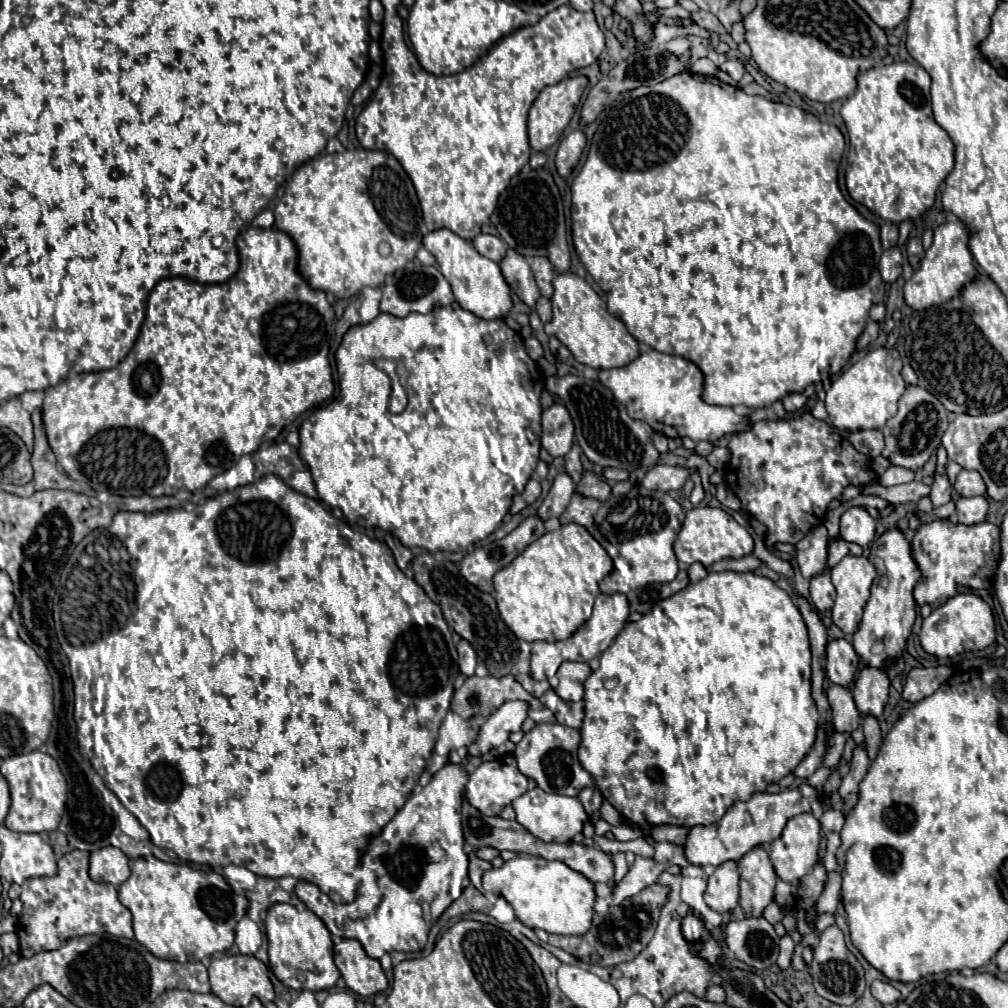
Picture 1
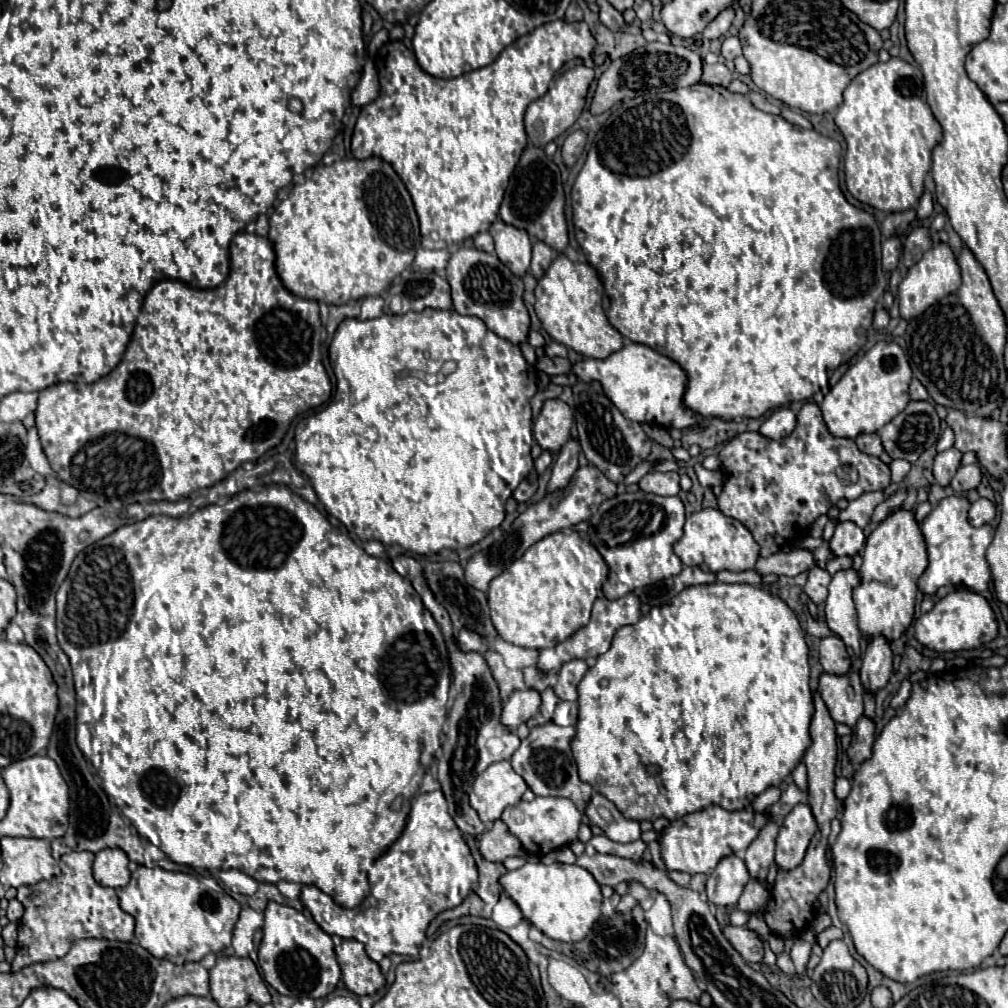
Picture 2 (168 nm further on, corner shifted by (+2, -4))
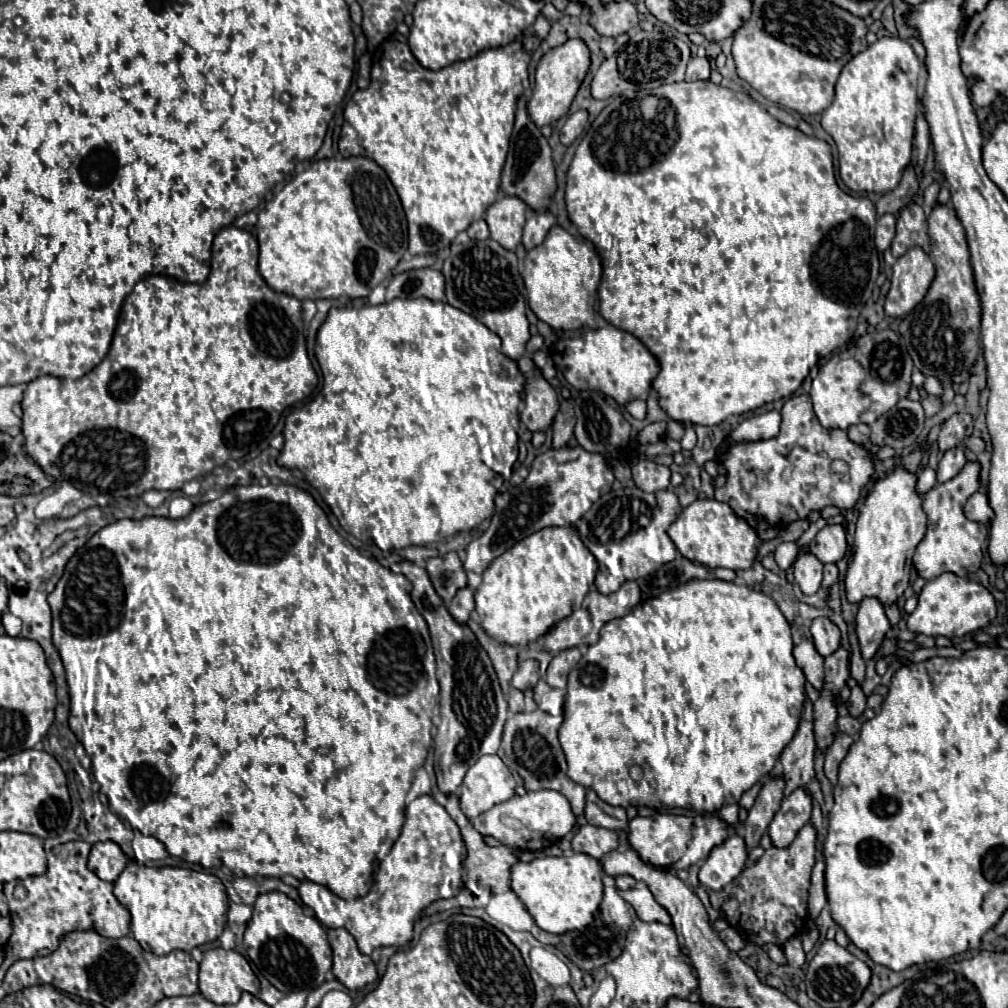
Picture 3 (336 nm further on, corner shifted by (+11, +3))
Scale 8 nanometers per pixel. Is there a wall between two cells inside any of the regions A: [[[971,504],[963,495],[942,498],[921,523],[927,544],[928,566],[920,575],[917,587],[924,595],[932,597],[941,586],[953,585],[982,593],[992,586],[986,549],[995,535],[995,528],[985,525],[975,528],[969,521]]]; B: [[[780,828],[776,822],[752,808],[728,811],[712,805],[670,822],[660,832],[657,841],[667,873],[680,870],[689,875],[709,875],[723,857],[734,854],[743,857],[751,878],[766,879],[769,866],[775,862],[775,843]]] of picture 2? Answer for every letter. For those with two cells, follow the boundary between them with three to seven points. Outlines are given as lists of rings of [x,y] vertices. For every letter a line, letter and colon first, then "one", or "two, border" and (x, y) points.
A: one
B: two, border (769, 819), (759, 829), (759, 832), (749, 843), (742, 856)

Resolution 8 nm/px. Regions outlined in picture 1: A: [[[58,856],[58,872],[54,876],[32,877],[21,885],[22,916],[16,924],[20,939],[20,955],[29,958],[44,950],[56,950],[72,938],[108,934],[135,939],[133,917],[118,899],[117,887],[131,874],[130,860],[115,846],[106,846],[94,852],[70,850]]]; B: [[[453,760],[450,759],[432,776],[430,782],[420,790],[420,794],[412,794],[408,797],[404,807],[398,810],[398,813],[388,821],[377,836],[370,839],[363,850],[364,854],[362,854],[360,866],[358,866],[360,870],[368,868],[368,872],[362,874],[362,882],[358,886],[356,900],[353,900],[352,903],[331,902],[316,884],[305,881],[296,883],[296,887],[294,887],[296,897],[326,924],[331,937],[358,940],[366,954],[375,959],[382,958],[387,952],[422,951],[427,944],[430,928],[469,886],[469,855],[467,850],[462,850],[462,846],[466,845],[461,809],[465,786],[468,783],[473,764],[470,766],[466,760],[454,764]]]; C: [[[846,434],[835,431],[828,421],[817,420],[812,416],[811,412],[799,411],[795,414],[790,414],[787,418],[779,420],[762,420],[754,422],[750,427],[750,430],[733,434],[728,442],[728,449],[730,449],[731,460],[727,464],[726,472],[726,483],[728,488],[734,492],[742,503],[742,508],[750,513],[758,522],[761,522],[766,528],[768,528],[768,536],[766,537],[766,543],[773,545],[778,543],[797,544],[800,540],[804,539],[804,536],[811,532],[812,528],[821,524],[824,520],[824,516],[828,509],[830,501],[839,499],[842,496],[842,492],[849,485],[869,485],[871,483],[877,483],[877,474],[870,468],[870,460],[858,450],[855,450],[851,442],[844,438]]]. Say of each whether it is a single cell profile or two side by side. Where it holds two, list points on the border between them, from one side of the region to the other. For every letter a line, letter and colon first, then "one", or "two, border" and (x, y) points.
A: two, border (90, 853), (88, 857), (89, 877), (97, 882), (111, 883), (116, 887)
B: one
C: one

